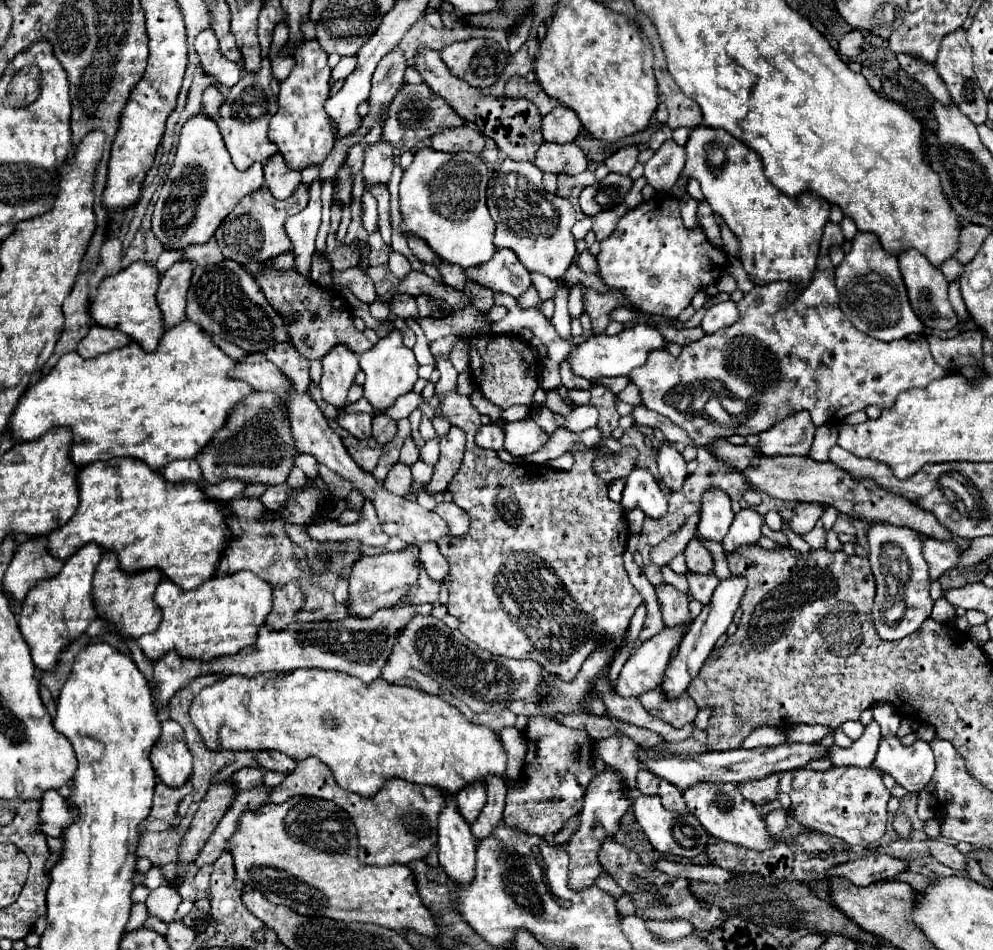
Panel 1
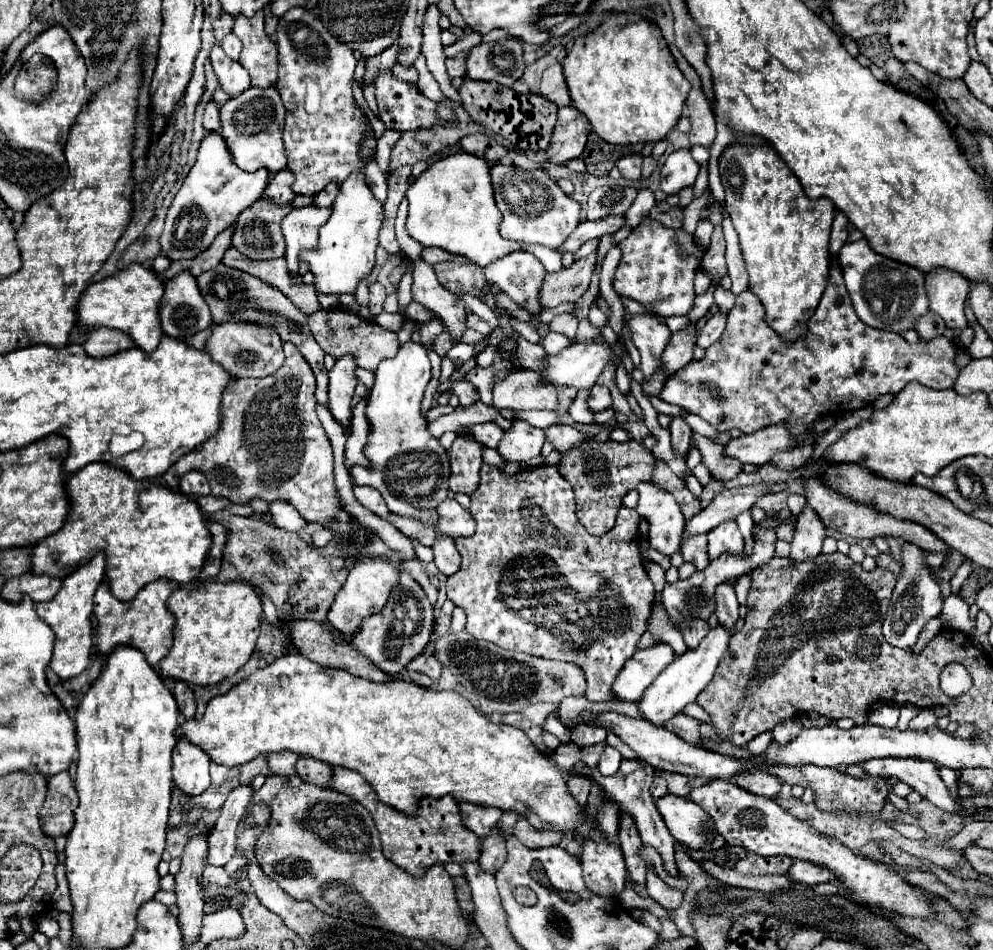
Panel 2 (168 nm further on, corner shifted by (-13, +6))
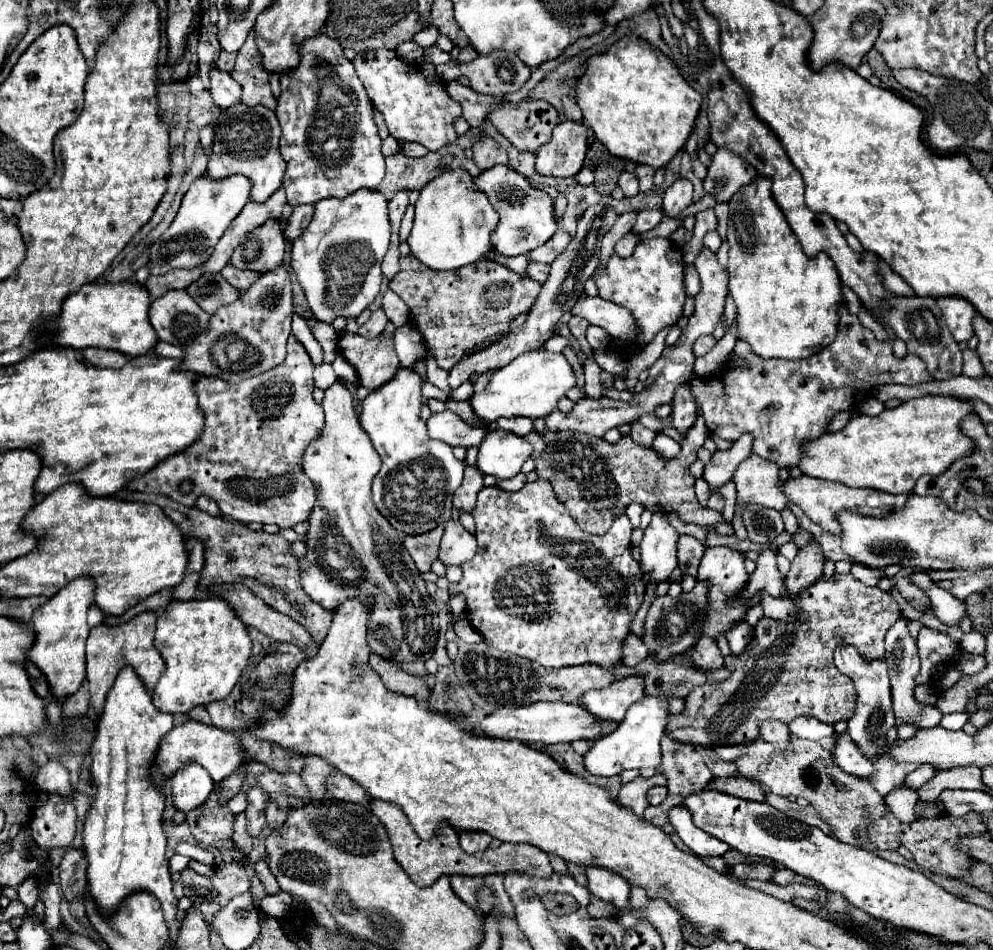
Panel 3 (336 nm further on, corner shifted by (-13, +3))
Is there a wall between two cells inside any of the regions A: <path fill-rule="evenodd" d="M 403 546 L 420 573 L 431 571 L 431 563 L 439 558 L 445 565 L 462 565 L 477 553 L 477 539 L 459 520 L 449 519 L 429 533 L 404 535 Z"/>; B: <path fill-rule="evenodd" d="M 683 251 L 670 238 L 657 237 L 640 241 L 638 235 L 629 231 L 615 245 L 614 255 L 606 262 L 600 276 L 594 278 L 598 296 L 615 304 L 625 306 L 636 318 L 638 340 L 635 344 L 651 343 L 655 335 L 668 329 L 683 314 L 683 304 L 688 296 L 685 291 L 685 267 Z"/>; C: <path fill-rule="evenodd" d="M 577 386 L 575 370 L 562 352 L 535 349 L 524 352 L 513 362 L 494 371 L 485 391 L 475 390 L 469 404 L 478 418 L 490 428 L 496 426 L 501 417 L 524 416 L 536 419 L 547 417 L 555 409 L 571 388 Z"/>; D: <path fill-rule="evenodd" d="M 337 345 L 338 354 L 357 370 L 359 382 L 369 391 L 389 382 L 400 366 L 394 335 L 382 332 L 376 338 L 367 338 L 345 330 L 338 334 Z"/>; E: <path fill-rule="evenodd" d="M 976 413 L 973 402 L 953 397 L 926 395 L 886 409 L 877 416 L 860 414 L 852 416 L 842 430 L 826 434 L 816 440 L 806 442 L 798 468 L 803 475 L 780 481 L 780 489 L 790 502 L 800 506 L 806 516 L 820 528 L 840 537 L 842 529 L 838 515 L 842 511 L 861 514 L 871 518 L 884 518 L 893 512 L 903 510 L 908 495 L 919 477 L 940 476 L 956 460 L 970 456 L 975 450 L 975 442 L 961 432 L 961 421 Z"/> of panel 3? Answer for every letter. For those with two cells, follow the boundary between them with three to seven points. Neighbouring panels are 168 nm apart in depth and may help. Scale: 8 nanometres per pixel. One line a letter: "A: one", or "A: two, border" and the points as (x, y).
A: two, border (444, 525), (439, 540), (438, 557)
B: two, border (639, 240), (627, 257), (614, 255)
C: one
D: one
E: two, border (803, 474), (841, 481), (851, 487), (873, 487), (889, 493), (905, 493), (907, 495)

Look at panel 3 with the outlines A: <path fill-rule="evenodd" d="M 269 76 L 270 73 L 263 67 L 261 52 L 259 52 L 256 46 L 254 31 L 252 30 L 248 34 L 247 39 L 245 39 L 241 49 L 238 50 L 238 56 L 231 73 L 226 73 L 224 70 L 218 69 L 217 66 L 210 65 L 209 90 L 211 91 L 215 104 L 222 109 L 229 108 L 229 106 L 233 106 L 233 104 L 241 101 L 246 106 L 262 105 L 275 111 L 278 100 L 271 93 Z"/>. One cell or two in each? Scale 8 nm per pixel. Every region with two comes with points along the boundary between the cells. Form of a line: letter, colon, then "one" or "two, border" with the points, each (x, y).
A: two, border (231, 73), (230, 75), (240, 86), (240, 100)

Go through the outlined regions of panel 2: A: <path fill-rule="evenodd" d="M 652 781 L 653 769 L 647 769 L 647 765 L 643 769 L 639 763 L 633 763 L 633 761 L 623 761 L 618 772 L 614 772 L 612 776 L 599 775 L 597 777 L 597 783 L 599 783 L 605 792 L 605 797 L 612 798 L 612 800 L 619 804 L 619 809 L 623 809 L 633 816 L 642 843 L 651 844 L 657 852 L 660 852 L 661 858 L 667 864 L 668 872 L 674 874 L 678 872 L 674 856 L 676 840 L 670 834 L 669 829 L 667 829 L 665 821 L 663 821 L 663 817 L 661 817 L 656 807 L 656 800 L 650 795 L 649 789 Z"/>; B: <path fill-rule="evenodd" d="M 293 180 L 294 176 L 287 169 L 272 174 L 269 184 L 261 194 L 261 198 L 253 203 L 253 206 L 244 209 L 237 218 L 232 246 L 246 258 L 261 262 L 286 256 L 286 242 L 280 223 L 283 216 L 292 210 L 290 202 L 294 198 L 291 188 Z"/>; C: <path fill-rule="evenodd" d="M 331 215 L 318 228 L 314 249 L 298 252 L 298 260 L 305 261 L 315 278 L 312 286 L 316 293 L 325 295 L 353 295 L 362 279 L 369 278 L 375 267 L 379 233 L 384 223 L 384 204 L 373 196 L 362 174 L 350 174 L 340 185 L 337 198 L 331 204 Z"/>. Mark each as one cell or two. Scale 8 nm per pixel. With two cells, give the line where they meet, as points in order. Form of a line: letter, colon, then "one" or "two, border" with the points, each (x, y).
A: one
B: two, border (261, 198), (271, 201), (275, 205), (289, 204)
C: one

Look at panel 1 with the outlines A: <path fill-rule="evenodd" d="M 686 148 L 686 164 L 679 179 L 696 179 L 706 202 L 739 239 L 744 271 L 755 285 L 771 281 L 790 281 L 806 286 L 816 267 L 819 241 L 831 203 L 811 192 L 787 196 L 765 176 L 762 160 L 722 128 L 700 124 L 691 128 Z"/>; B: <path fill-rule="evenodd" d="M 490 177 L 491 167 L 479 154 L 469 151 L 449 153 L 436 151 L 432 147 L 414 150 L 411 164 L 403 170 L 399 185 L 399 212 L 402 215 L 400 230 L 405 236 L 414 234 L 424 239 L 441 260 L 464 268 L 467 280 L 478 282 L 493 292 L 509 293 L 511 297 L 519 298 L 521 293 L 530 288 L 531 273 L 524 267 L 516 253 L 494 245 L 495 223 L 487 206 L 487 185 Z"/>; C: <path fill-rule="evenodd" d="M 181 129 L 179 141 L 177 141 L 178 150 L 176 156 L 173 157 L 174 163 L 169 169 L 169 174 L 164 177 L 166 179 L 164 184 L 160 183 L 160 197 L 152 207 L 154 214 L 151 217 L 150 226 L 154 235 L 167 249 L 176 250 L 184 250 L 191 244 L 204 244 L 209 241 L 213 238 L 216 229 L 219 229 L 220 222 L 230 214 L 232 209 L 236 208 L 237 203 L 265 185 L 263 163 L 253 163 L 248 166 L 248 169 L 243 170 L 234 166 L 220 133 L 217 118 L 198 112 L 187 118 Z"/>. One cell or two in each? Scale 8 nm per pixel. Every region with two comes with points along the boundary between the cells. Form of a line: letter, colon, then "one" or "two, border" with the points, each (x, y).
A: one
B: two, border (497, 248), (485, 262), (465, 269)
C: one

